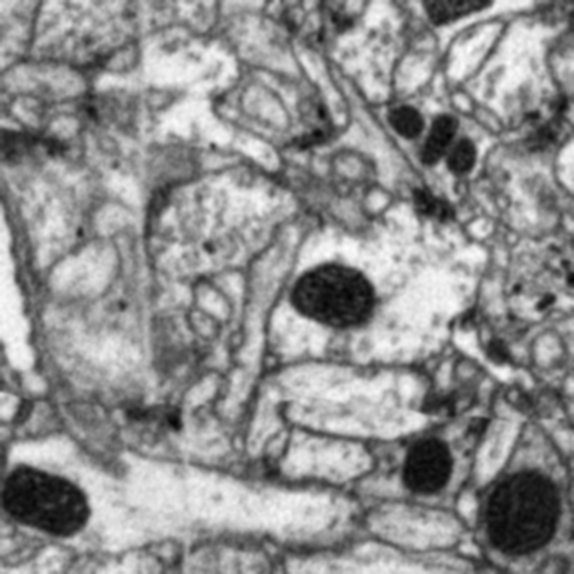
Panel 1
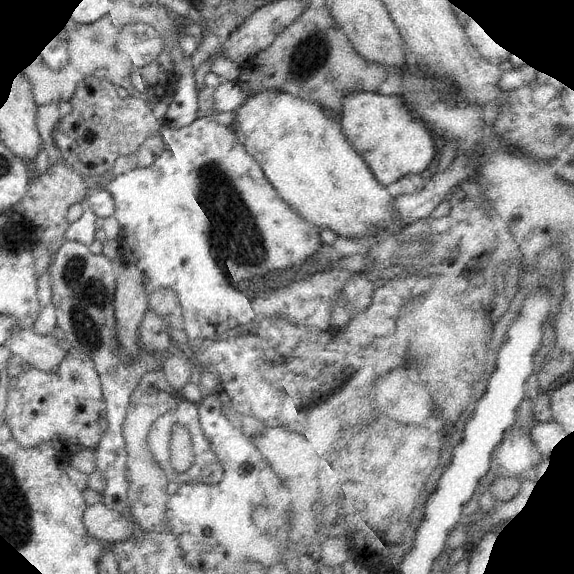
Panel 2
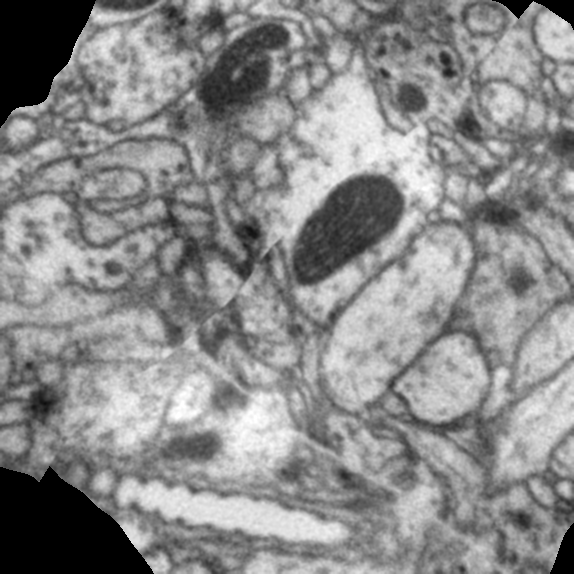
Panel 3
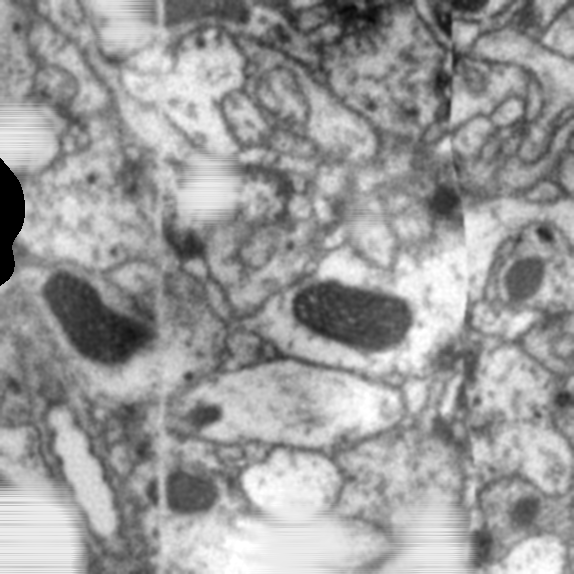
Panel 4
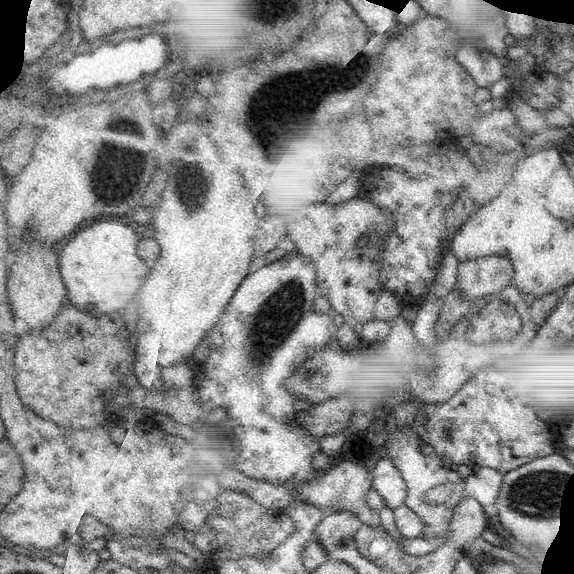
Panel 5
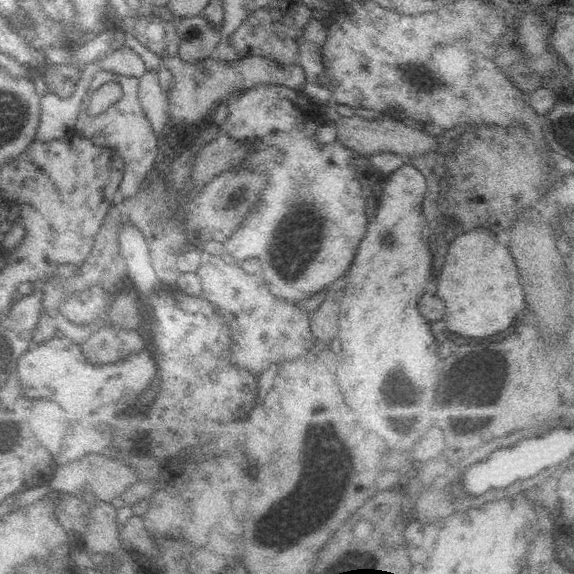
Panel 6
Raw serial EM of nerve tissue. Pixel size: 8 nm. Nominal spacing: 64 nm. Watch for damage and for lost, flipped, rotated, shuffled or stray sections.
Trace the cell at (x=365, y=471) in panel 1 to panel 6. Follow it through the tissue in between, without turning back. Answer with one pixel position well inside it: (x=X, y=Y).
(x=481, y=282)

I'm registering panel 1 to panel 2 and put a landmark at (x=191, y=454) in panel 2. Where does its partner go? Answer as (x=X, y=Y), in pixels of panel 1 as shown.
(x=252, y=102)

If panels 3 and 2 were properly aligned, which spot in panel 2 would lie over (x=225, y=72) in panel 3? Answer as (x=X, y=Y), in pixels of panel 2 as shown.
(x=91, y=326)

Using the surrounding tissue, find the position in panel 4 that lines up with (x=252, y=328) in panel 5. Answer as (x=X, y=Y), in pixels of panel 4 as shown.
(x=343, y=336)

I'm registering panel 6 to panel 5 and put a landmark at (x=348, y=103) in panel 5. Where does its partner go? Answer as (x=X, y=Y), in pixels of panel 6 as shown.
(x=273, y=484)

